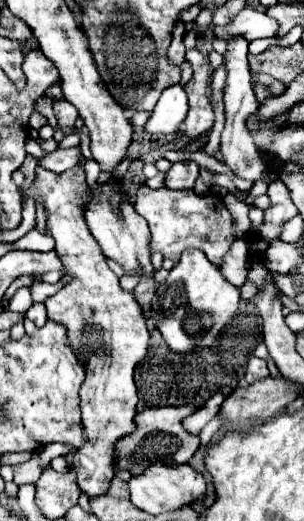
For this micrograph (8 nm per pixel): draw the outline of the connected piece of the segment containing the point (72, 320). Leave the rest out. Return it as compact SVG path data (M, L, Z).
M42 166L36 168L36 194L40 196L40 202L46 212L46 228L56 240L56 252L62 260L62 264L68 268L68 272L76 274L76 278L66 284L60 292L50 296L44 304L48 308L48 318L64 324L68 328L68 340L74 352L80 356L80 360L86 362L86 380L80 390L80 408L82 408L82 428L84 428L84 446L76 450L72 458L72 470L78 474L78 486L82 492L92 496L102 496L110 488L110 480L114 478L114 446L116 440L124 438L126 434L134 432L134 414L138 404L138 390L134 384L134 368L144 360L148 350L148 328L146 318L140 310L140 304L136 302L132 292L124 292L118 284L118 276L110 270L106 264L106 256L100 252L100 246L96 244L94 236L90 236L86 220L84 220L84 200L88 200L88 184L86 174L80 166L70 168L68 172L50 172Z

